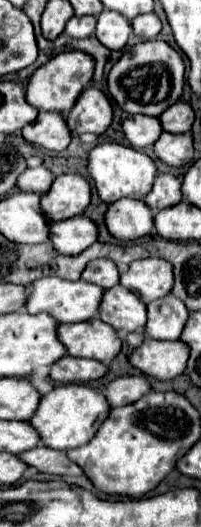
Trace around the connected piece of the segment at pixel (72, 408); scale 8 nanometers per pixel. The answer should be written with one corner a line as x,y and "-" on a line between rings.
64,384
56,386
52,392
40,398
40,404
30,418
30,424
38,432
42,446
68,452
72,448
78,448
80,444
86,444
94,436
96,428
100,428
108,412
110,408
108,404
104,404
104,396
100,396
100,392
84,384

